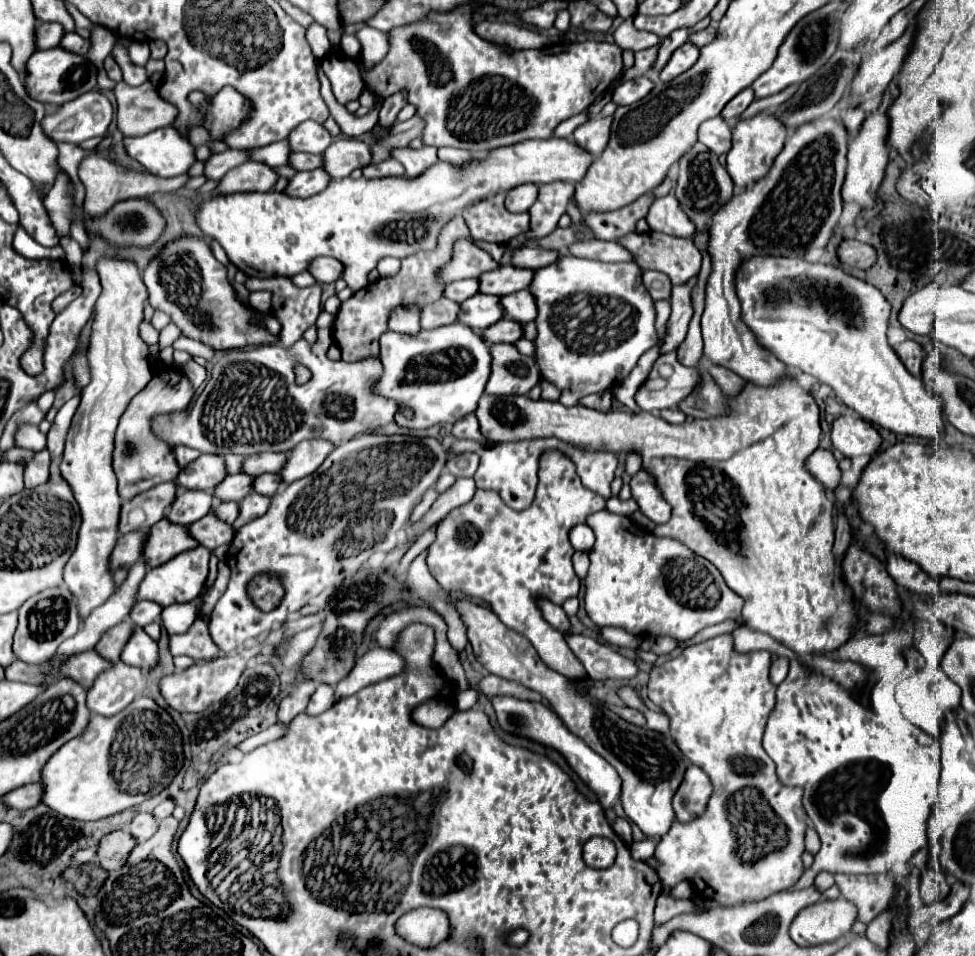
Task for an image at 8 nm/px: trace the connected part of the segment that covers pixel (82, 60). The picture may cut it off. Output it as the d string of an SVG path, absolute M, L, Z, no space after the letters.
M60 47L46 49L46 51L34 51L24 71L24 83L32 99L40 103L48 103L48 105L62 105L96 87L96 67L86 57L74 55Z

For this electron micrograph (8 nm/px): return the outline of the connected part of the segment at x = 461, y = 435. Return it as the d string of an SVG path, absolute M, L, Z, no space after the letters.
M474 413L466 415L464 419L460 419L460 423L454 423L452 435L454 435L456 439L474 439L474 441L478 441L478 443L482 443L482 445L488 445L488 441L482 439L482 435L480 435L478 419L476 419Z

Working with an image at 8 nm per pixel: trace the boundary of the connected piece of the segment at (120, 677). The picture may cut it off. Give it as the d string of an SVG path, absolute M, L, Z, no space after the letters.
M116 661L108 671L96 677L96 683L88 689L88 709L96 715L116 715L126 709L134 699L134 685L140 681L142 671L128 667L124 661Z

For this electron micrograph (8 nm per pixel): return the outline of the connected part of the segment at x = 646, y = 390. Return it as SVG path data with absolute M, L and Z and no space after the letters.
M676 351L666 353L656 359L648 379L638 389L636 405L650 413L670 409L692 391L696 381L700 381L700 375L694 367L680 365Z

